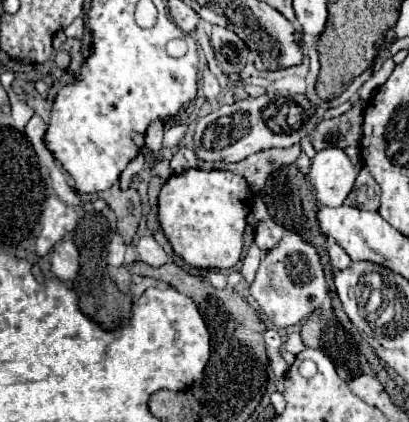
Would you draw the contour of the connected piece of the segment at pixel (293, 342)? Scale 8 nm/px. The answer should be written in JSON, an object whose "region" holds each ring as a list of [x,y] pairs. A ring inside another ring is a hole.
{"region":[[[289,333],[289,335],[287,335],[287,339],[285,339],[285,349],[287,349],[289,353],[293,353],[293,355],[297,355],[297,353],[301,353],[301,351],[305,349],[299,333]]]}

